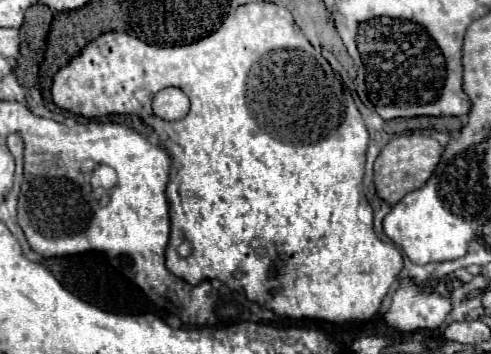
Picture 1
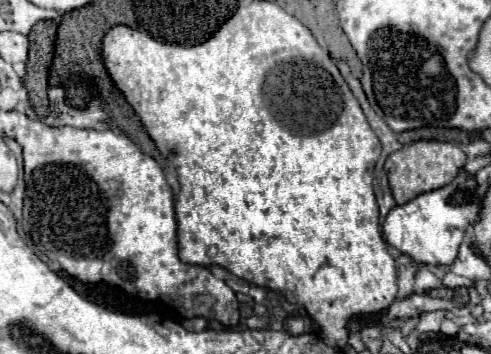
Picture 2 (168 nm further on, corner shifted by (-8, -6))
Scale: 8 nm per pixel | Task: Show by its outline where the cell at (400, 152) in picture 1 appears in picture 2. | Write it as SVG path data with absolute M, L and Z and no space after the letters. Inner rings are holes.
M418 140L410 146L404 146L396 152L392 152L384 164L390 180L390 190L396 200L396 204L406 204L412 198L442 188L444 184L452 182L458 174L458 170L464 166L466 154L460 150L460 146L450 142L438 142L438 140Z

